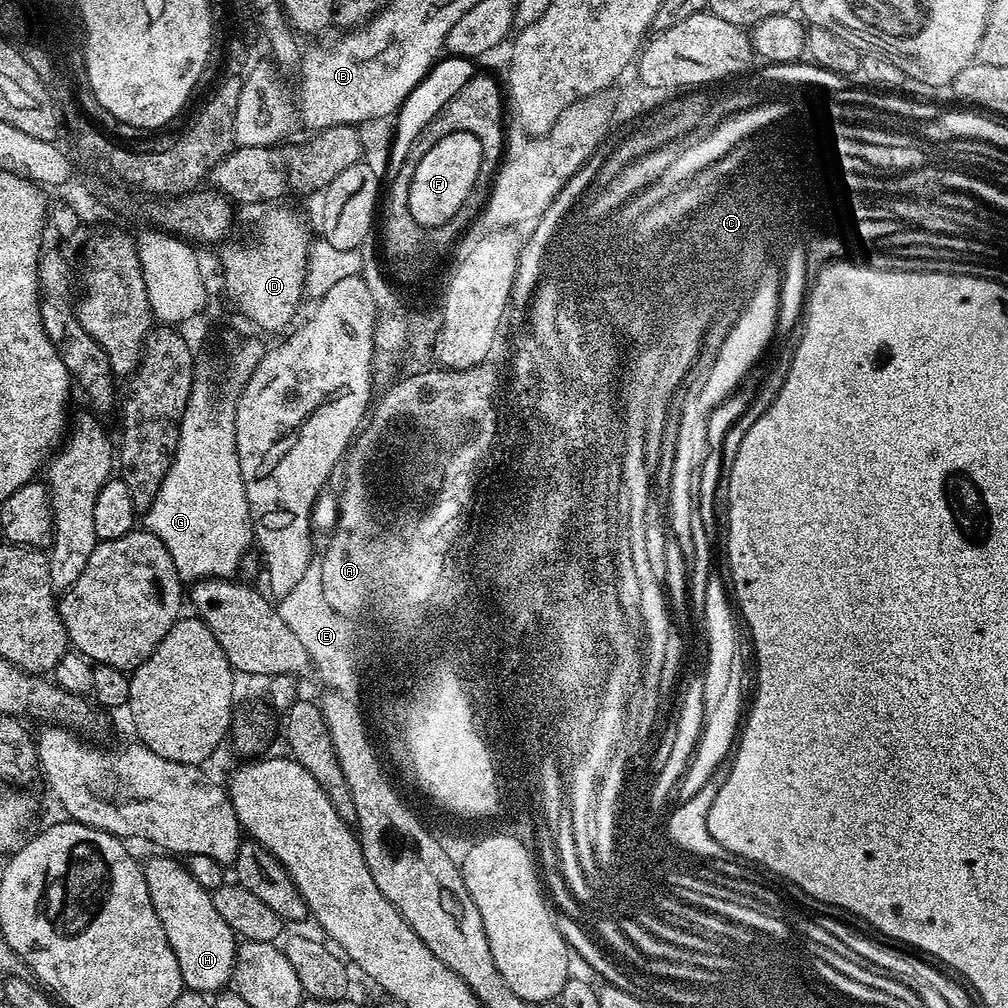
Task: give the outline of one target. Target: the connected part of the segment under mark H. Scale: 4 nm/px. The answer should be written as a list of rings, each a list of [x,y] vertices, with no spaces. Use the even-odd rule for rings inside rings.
[[[160,854],[157,860],[145,863],[143,870],[150,902],[154,902],[154,914],[158,914],[162,930],[166,930],[166,942],[170,942],[174,958],[178,958],[185,989],[205,994],[227,989],[236,965],[238,937],[222,922],[218,910],[214,910],[211,891],[198,886],[185,863],[172,854]]]

